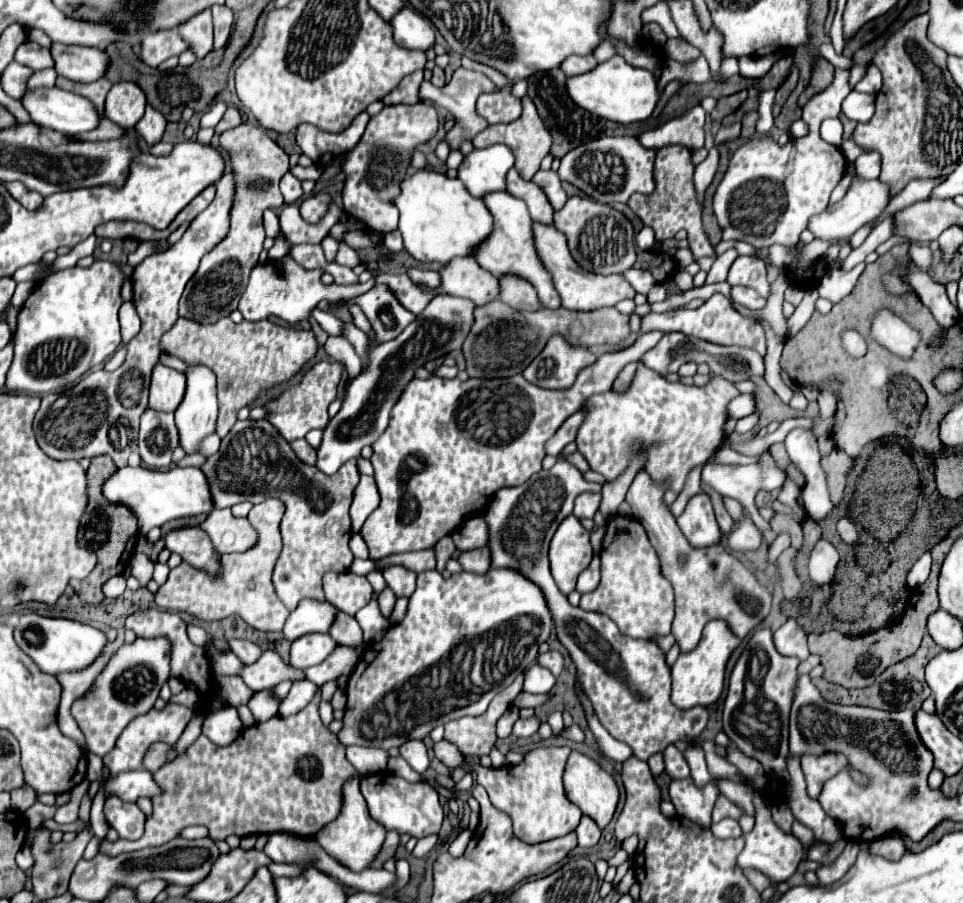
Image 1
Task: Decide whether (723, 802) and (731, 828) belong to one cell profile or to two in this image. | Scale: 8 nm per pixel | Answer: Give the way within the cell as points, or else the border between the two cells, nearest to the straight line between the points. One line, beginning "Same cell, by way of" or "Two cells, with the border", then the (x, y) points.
Two cells, with the border (711, 822), (717, 823), (718, 821), (721, 821), (725, 818), (732, 818), (738, 820)

